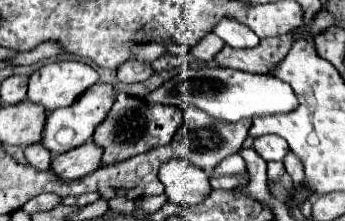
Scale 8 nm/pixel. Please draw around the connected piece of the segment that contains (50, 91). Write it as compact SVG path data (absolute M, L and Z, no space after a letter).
M52 62L30 76L26 100L40 104L46 112L70 106L86 88L98 82L98 72L84 62Z

